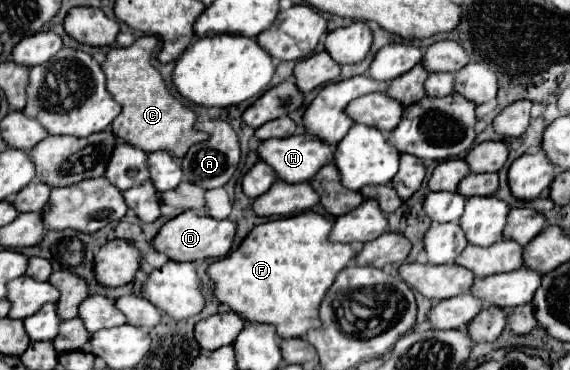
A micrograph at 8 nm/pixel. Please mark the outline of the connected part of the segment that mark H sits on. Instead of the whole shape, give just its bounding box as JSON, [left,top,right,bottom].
[257,134,333,182]

